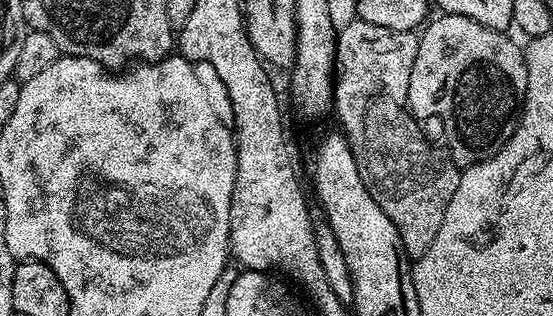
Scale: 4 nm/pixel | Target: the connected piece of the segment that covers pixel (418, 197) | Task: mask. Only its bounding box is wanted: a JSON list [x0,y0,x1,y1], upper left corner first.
[334,19,461,259]

